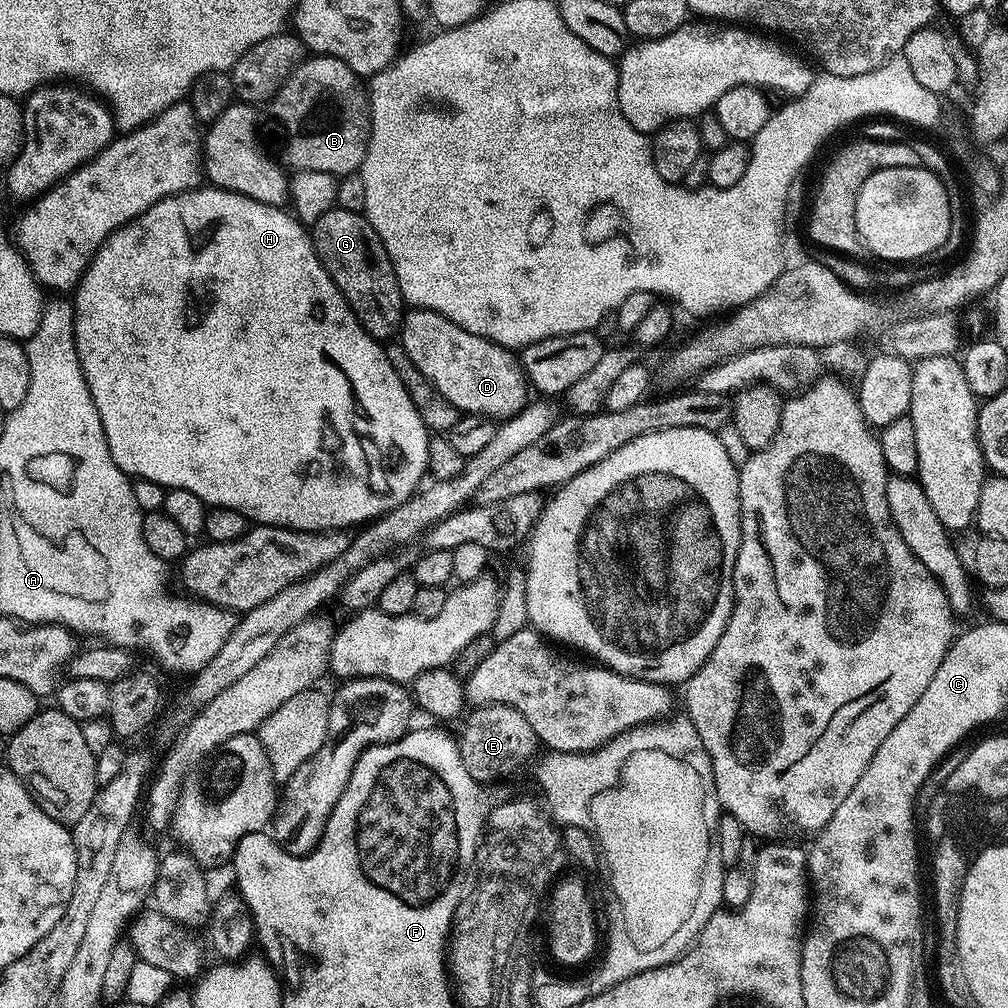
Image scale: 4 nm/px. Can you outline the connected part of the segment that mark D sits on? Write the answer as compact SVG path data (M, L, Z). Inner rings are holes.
M425 308L405 311L404 321L400 324L398 333L398 343L404 347L410 362L414 362L418 371L426 374L426 378L430 378L430 382L434 382L434 386L438 386L438 390L442 390L444 397L449 402L454 402L454 406L462 414L507 418L521 412L524 405L529 403L530 385L517 353L478 334L470 334L462 330L462 326L454 326L454 322L450 322L450 318L446 318L440 312Z

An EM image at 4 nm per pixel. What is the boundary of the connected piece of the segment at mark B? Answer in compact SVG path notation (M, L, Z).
M319 54L309 55L301 60L296 69L291 72L284 85L277 90L270 101L274 115L280 119L284 132L288 135L288 164L289 169L322 170L322 174L330 174L337 178L359 172L362 162L366 158L368 139L372 133L372 110L370 96L362 85L361 77L346 62L333 56Z

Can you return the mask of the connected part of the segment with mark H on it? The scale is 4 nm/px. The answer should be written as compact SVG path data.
M201 186L193 188L190 192L180 192L177 196L167 196L154 202L154 206L150 206L150 210L138 214L138 218L134 218L129 224L124 224L118 230L110 233L108 241L96 251L96 256L84 271L84 277L76 285L75 296L74 338L82 374L90 386L94 406L98 406L98 418L102 418L102 430L106 430L106 442L110 446L110 454L114 458L114 462L129 478L158 482L166 490L185 488L190 490L190 494L198 494L198 498L202 498L204 503L211 507L238 510L238 514L245 516L253 525L289 528L295 532L334 532L364 526L398 506L402 506L421 487L420 479L428 472L428 441L430 439L428 427L422 422L414 402L410 402L410 394L406 390L406 386L402 386L402 378L398 378L398 370L394 370L385 345L381 341L375 340L358 322L358 318L352 307L346 302L342 290L338 290L338 286L330 278L330 274L321 266L309 229L301 224L291 211L285 210L283 207L275 208L266 202L254 202L254 198L246 198L237 192L227 192L225 188L215 186Z

